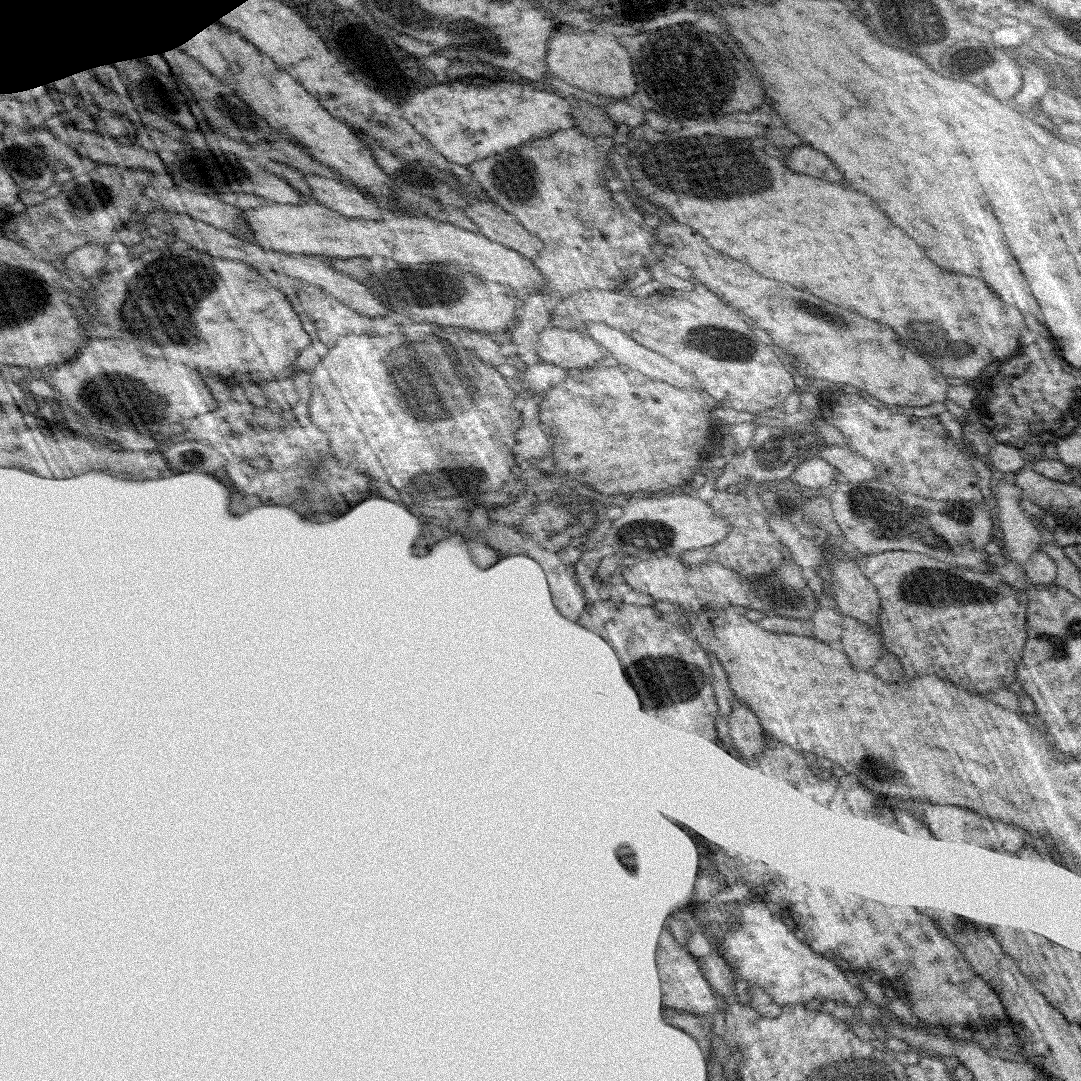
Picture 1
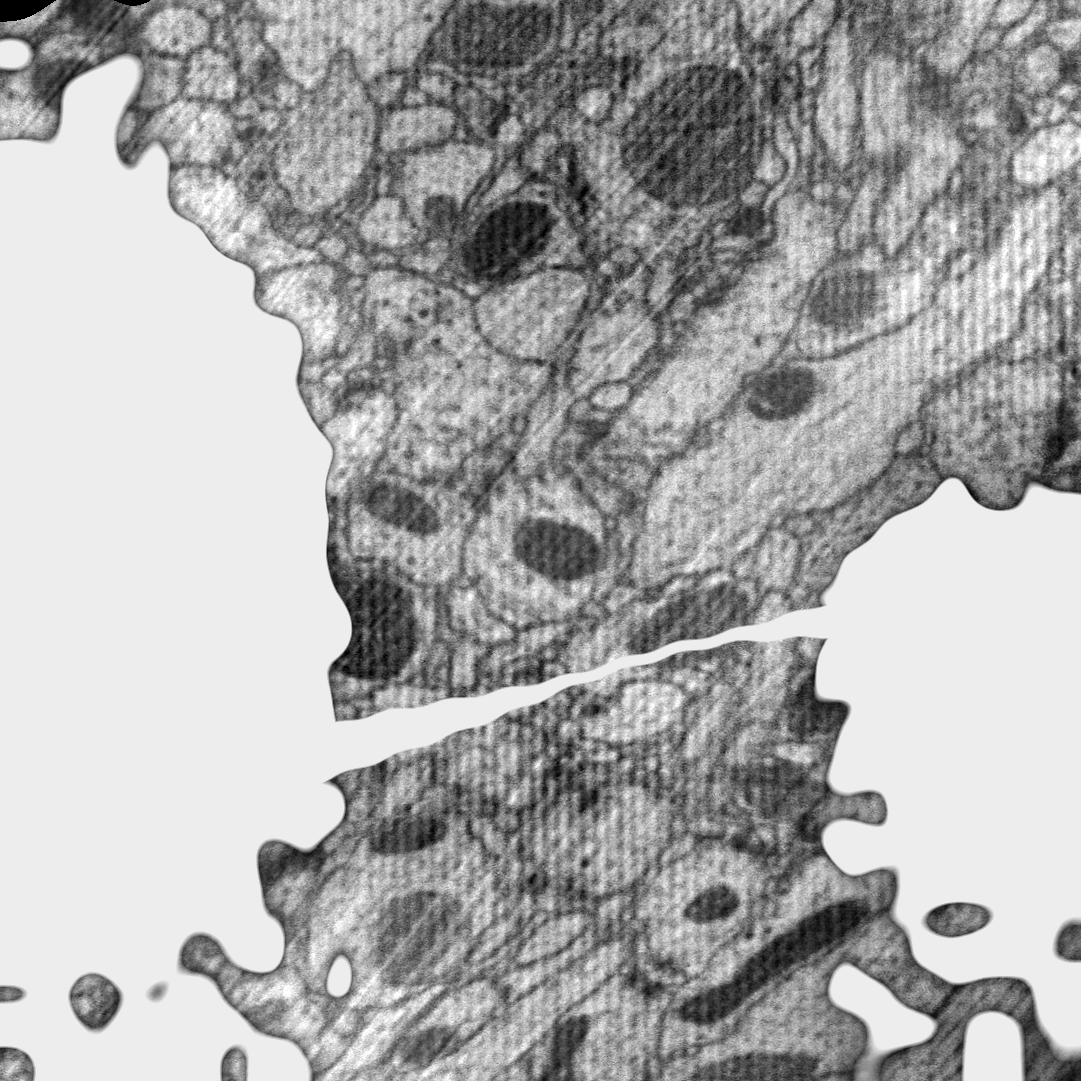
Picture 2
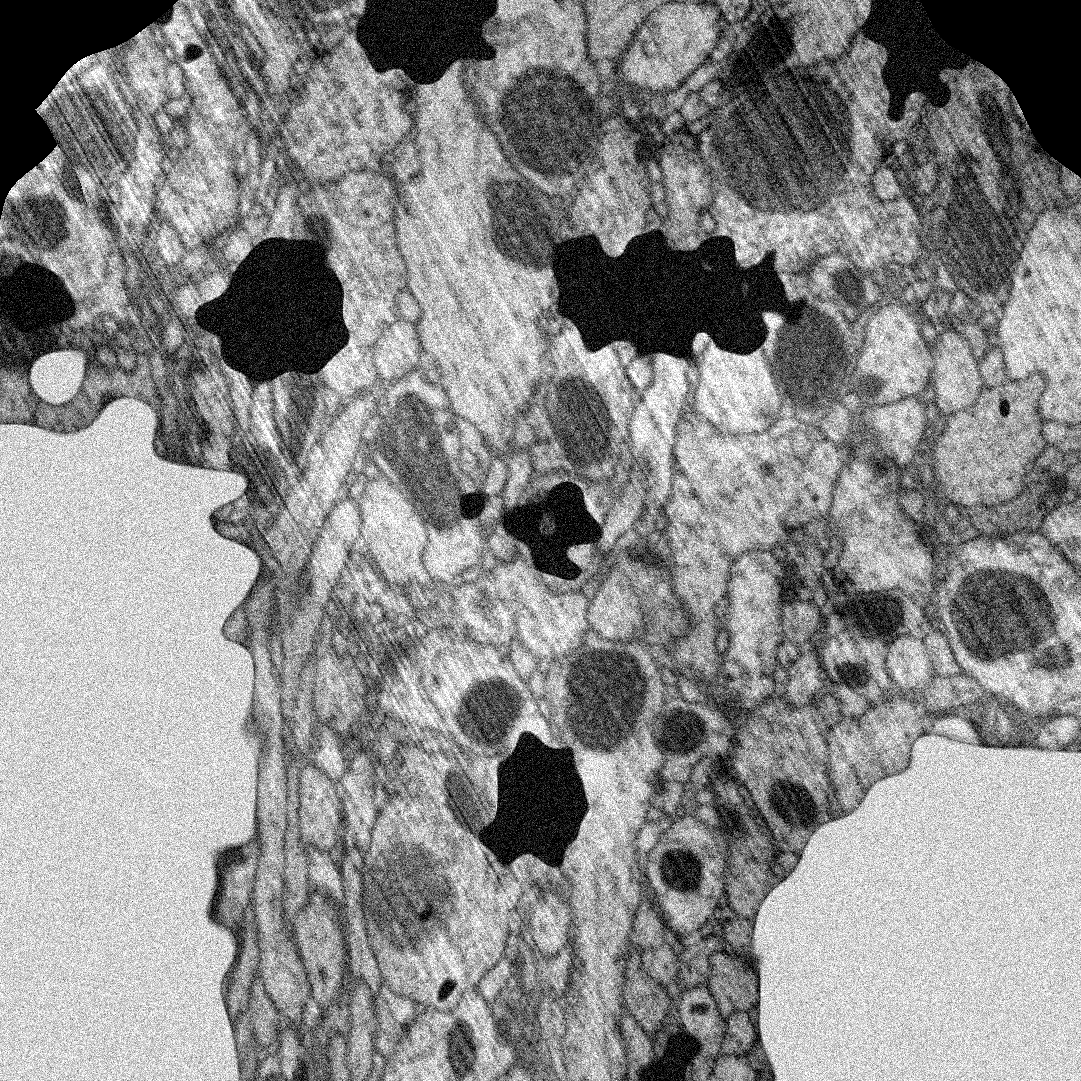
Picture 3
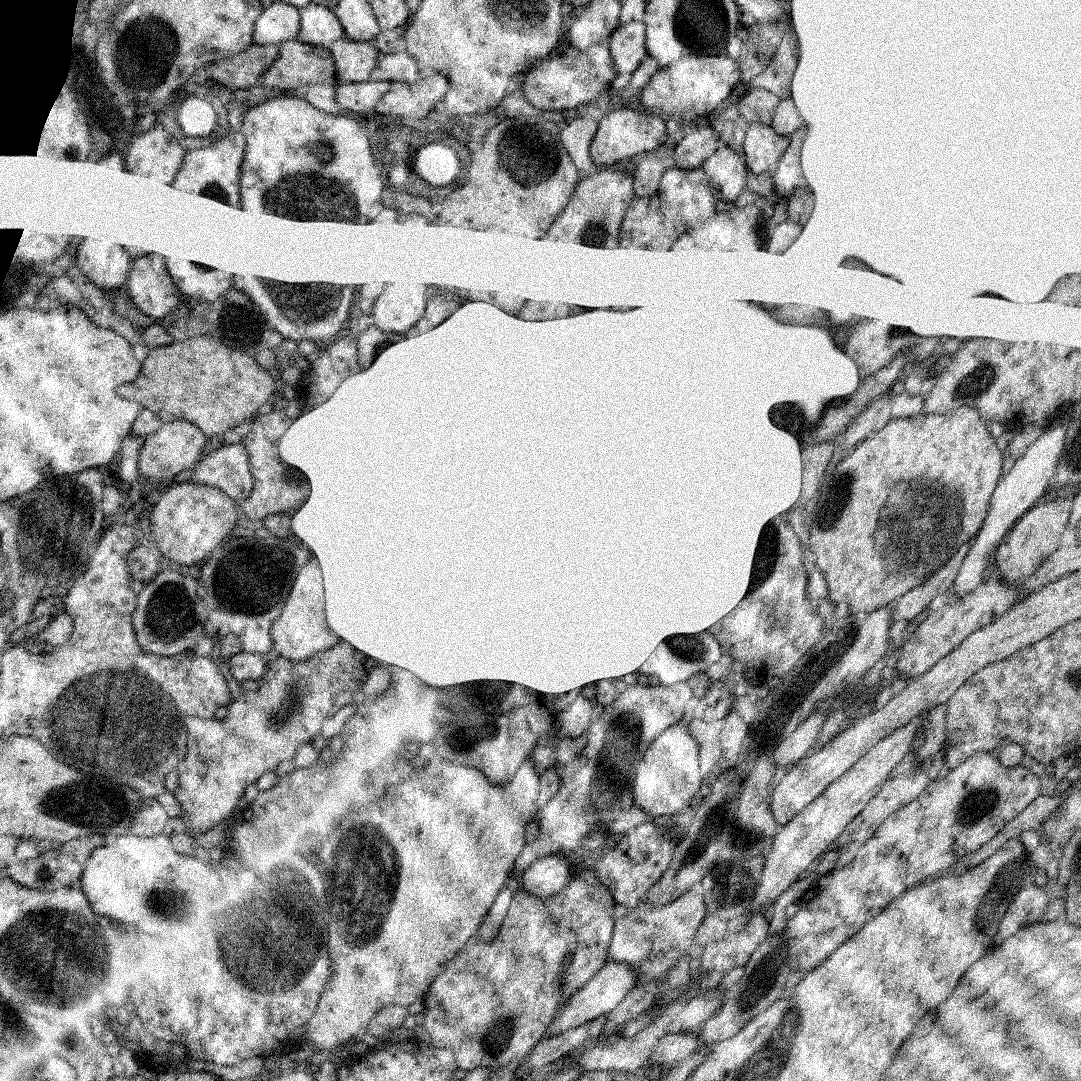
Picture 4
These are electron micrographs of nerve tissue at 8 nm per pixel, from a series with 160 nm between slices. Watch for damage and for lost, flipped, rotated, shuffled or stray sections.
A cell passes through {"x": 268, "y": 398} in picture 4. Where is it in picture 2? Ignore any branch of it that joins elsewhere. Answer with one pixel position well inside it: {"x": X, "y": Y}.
{"x": 333, "y": 129}

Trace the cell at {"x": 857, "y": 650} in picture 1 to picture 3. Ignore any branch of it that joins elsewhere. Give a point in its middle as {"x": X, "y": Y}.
{"x": 397, "y": 351}

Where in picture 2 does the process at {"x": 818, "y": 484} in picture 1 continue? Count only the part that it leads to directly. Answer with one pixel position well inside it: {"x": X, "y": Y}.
{"x": 806, "y": 755}

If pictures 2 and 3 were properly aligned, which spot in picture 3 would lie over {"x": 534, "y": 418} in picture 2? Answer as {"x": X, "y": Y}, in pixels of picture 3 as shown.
{"x": 665, "y": 449}

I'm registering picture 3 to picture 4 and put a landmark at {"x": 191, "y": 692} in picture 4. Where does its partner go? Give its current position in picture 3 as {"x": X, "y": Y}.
{"x": 753, "y": 228}

